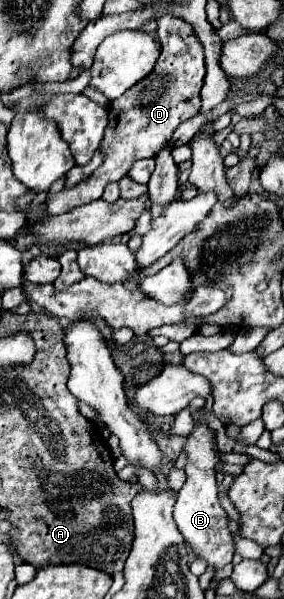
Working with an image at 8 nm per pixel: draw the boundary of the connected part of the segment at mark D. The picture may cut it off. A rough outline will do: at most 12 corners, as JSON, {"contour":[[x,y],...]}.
{"contour":[[158,20],[148,78],[108,100],[104,162],[48,214],[98,200],[198,114],[204,48]]}

